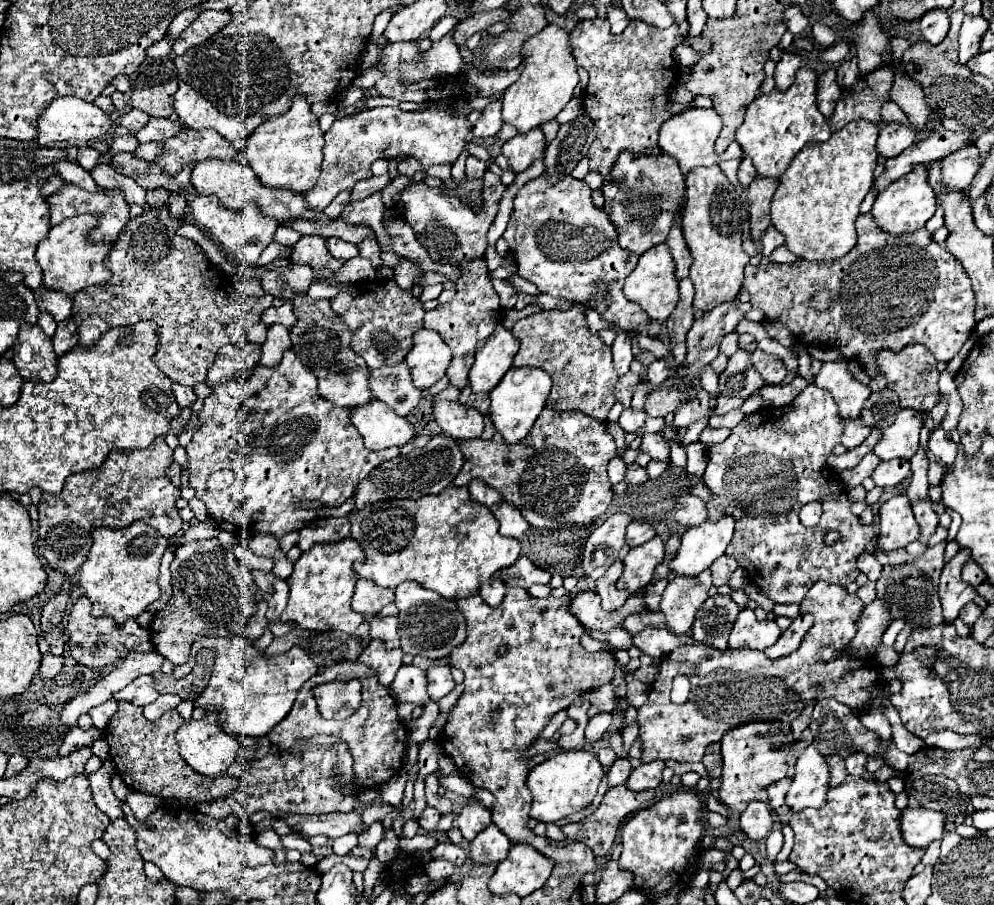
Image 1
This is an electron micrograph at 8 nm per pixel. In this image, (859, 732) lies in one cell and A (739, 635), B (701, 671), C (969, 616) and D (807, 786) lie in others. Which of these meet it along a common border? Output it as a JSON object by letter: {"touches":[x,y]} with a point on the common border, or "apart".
{"A":"apart","B":{"touches":[836,700]},"C":"apart","D":{"touches":[818,751]}}

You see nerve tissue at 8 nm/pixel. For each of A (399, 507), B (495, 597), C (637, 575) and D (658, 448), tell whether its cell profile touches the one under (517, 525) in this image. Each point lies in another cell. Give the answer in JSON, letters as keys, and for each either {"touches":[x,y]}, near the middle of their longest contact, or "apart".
{"A":{"touches":[498,526]},"B":"apart","C":"apart","D":"apart"}

